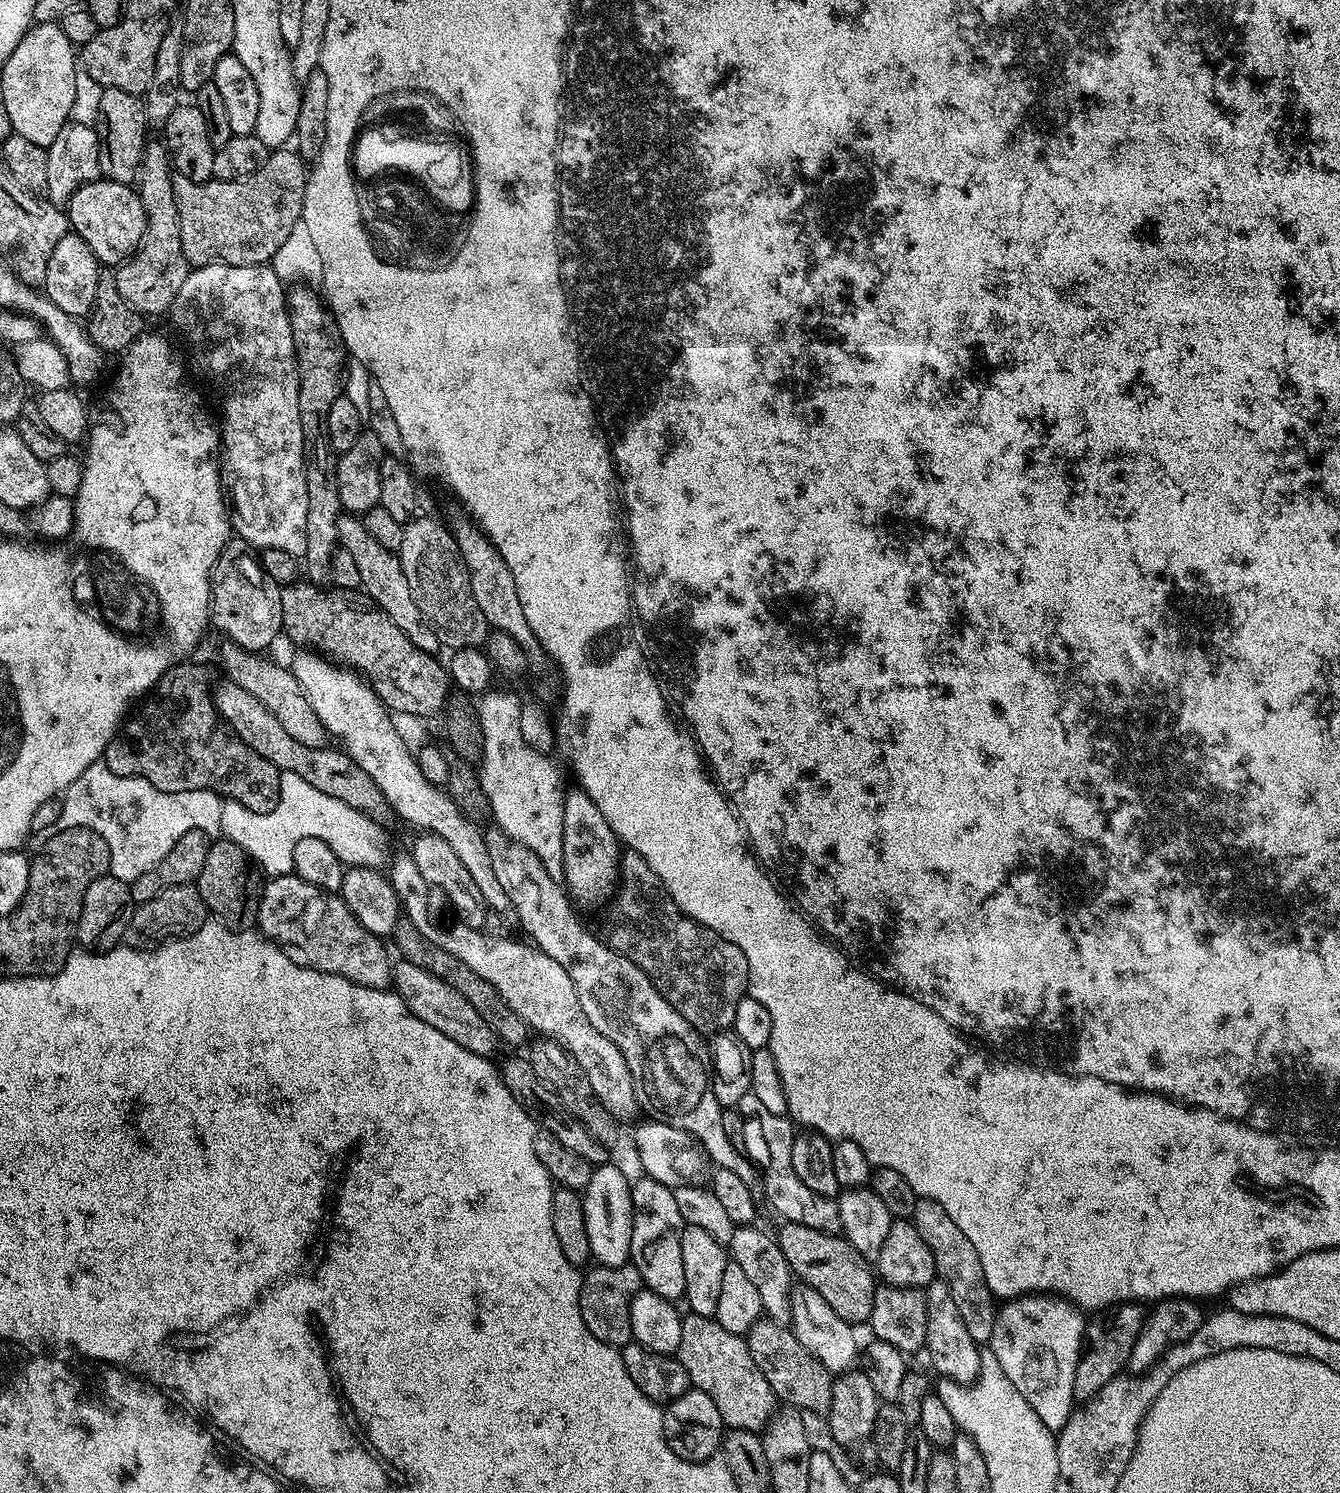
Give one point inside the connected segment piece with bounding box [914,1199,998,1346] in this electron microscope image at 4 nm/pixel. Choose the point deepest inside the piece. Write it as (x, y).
(957, 1263)

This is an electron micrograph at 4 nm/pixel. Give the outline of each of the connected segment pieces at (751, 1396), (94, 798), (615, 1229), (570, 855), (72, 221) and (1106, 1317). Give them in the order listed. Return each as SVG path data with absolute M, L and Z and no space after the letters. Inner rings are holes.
M688 1314L682 1319L678 1358L686 1370L689 1385L714 1398L714 1406L718 1406L718 1414L722 1414L729 1429L757 1434L764 1432L777 1411L778 1401L770 1390L770 1382L766 1382L762 1370L758 1370L758 1365L754 1363L744 1336L730 1334L726 1326L711 1316Z
M103 762L91 764L74 781L65 788L60 800L61 813L55 824L34 833L37 845L45 844L54 833L61 828L89 828L106 838L106 846L110 846L110 866L108 871L114 878L129 882L155 873L159 869L162 858L174 850L174 842L182 838L182 834L201 832L206 837L216 838L221 835L222 806L224 800L208 788L202 790L182 790L181 792L163 792L161 788L150 786L140 776L119 776L114 774Z
M609 1162L593 1167L590 1182L582 1193L586 1214L586 1235L590 1238L592 1260L597 1265L622 1266L632 1259L632 1184L620 1168Z
M579 786L567 789L562 806L562 880L567 891L577 901L592 900L603 892L611 893L620 875L621 851L621 843L614 830L610 830L610 822L602 818L602 810L598 810L596 801Z
M103 178L83 184L68 200L66 215L71 231L94 250L97 260L104 266L123 264L140 247L147 220L135 187Z
M1129 1302L1097 1311L1093 1320L1087 1321L1084 1329L1083 1343L1086 1347L1080 1353L1080 1361L1074 1371L1073 1398L1083 1402L1094 1398L1106 1382L1121 1375L1127 1369L1130 1350L1134 1350L1134 1342L1138 1342L1138 1334L1144 1325L1145 1309L1139 1303Z

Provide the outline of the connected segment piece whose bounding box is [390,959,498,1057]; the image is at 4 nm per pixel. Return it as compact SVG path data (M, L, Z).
M405 959L399 963L393 967L390 984L404 1005L418 1018L422 1018L426 1026L434 1026L434 1030L442 1030L446 1038L454 1038L458 1046L479 1056L491 1057L498 1045L498 1037L482 1014L478 1014L478 1010L474 1010L474 1006L470 1006L470 1002L466 1002L466 998L462 998L462 994L458 994L458 990L454 990L454 986L450 986L441 976L427 972L422 966L414 966Z

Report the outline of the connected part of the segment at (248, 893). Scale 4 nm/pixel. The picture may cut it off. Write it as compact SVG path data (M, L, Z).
M220 838L209 843L206 862L202 862L202 874L198 874L194 883L202 894L202 902L219 923L233 930L248 930L255 925L256 907L260 901L260 888L255 875L257 873L250 867L243 850L232 840Z

